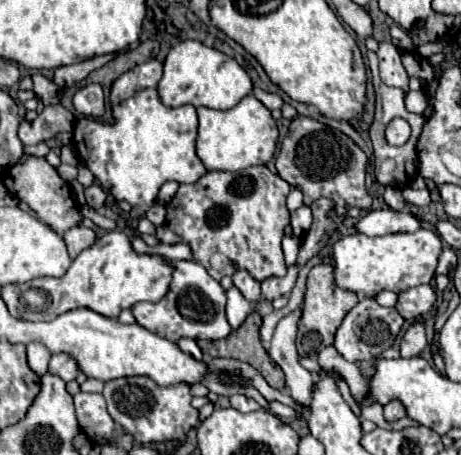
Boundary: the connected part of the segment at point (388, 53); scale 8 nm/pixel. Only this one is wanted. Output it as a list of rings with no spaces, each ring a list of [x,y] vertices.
[[[381,42],[379,50],[379,72],[380,77],[387,86],[399,86],[403,90],[407,90],[407,82],[409,76],[401,64],[401,52],[397,46],[393,46],[391,42]]]

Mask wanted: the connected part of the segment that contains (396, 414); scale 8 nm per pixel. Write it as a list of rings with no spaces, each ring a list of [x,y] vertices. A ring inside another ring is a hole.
[[[393,402],[393,404],[385,406],[385,420],[387,422],[395,422],[395,420],[399,420],[403,416],[405,416],[405,408],[401,408],[401,404]]]

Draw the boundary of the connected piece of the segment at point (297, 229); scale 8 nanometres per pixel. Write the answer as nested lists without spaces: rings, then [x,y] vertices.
[[[303,205],[291,213],[290,226],[296,236],[303,236],[311,227],[313,220],[310,206]]]

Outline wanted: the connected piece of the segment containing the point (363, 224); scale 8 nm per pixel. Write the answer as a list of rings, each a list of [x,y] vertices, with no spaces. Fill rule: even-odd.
[[[391,208],[367,212],[365,218],[359,220],[357,230],[367,236],[383,236],[391,232],[417,232],[421,228],[421,216],[411,212],[397,212]]]

